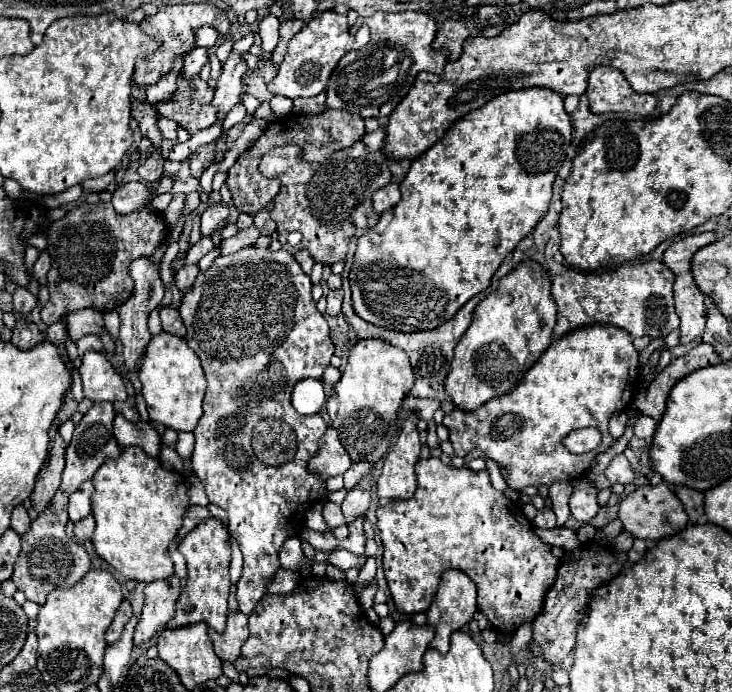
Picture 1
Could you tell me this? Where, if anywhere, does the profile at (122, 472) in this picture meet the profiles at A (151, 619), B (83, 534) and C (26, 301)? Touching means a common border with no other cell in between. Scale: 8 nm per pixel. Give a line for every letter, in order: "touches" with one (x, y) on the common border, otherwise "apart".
A: touches (160, 579)
B: touches (94, 529)
C: apart

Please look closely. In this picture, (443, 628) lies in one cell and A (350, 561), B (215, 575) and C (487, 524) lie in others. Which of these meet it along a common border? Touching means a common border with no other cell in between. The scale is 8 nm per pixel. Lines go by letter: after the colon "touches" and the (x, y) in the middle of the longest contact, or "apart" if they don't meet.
A: apart
B: apart
C: touches (463, 573)

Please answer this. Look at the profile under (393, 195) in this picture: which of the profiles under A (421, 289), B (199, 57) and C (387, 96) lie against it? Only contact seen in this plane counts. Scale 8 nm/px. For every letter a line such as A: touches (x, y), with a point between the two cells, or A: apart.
A: touches (400, 196)
B: apart
C: apart

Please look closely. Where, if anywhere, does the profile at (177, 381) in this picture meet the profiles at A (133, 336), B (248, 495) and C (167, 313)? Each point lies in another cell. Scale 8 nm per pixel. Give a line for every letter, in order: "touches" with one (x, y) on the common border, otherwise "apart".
A: touches (143, 353)
B: touches (204, 376)
C: touches (172, 334)

